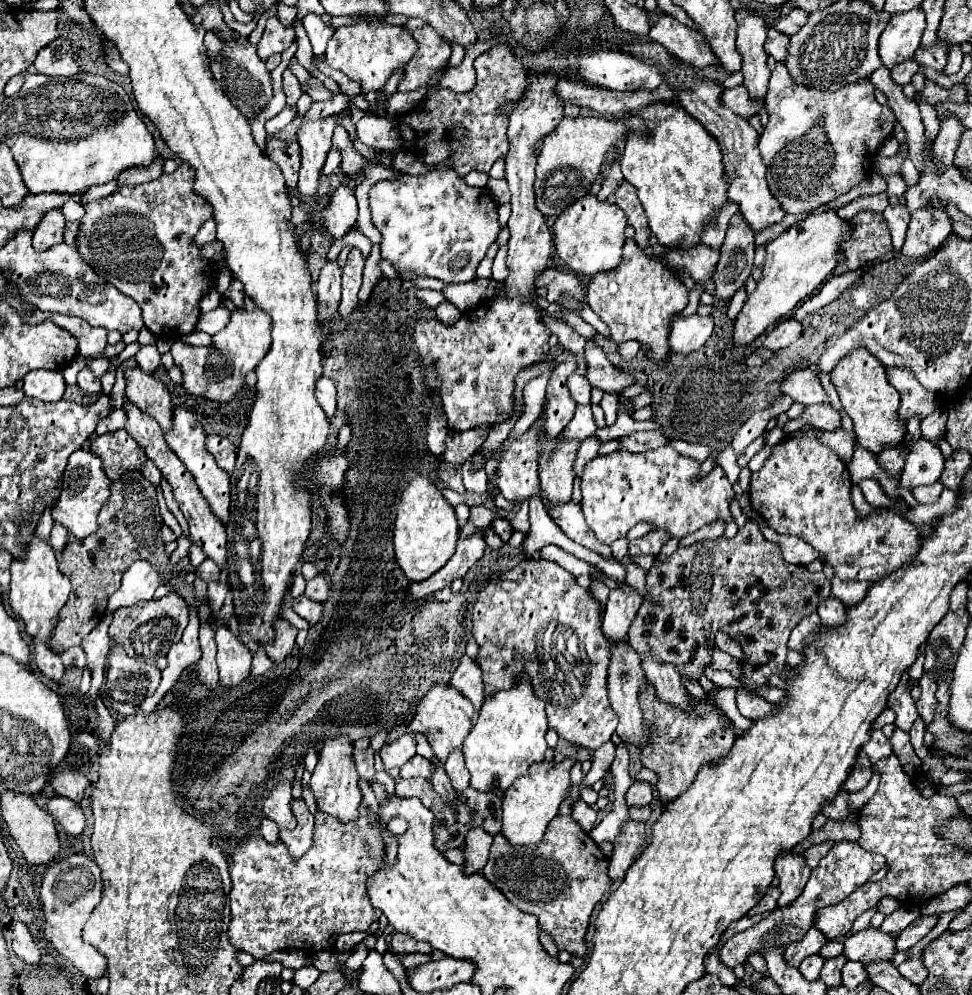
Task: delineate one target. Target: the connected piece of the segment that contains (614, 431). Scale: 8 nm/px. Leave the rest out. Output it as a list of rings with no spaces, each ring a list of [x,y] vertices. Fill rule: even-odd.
[[[619,402],[615,425],[613,425],[613,427],[597,429],[593,435],[599,435],[599,439],[605,443],[605,441],[611,441],[611,439],[619,439],[619,437],[623,437],[623,435],[631,435],[633,431],[657,430],[660,428],[659,423],[653,419],[633,421],[629,412],[623,409]]]

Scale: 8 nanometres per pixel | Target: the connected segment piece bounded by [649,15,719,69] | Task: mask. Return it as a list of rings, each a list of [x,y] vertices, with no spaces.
[[[671,15],[659,17],[659,21],[651,27],[649,37],[661,43],[671,55],[675,55],[677,59],[683,59],[685,63],[691,63],[693,67],[703,69],[719,63],[719,59],[703,41],[701,33],[695,33],[693,29],[681,25]]]

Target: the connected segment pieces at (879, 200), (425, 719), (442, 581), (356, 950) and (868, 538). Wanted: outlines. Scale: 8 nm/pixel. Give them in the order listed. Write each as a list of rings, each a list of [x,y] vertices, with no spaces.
[[[887,193],[871,195],[871,197],[859,197],[859,199],[851,201],[849,205],[841,207],[837,215],[839,215],[839,217],[849,217],[849,219],[853,219],[853,215],[859,213],[859,211],[863,211],[863,209],[869,209],[869,211],[877,211],[877,213],[881,213],[887,205],[889,205],[889,195],[887,195]]]
[[[435,685],[419,703],[417,707],[417,715],[413,719],[413,723],[409,725],[409,731],[419,731],[425,735],[427,743],[431,745],[435,757],[439,761],[447,761],[447,757],[455,751],[463,747],[463,739],[465,733],[469,733],[469,729],[473,727],[473,715],[475,715],[475,707],[451,685]]]
[[[481,531],[475,533],[475,535],[471,535],[471,537],[459,539],[457,541],[457,551],[455,551],[455,555],[451,557],[451,561],[445,567],[441,567],[427,581],[413,583],[411,587],[407,587],[407,601],[425,599],[427,595],[435,593],[437,589],[449,587],[453,579],[465,577],[465,573],[473,567],[473,563],[479,561],[479,557],[483,555],[483,551],[485,551],[485,541],[483,541]]]
[[[365,943],[355,945],[355,947],[353,947],[353,951],[351,951],[351,955],[349,955],[349,959],[345,961],[345,967],[349,967],[349,969],[357,971],[357,967],[359,967],[359,965],[363,965],[363,961],[365,961],[367,953],[369,953],[369,947],[367,947]]]
[[[799,431],[793,437],[789,435],[781,443],[777,443],[773,447],[773,453],[765,459],[763,467],[751,475],[749,501],[751,507],[767,521],[773,531],[781,535],[797,535],[807,541],[813,549],[817,549],[823,555],[823,561],[835,569],[837,577],[865,579],[875,583],[915,557],[921,543],[921,535],[917,527],[913,527],[909,521],[903,521],[901,515],[895,515],[891,511],[873,513],[865,521],[859,521],[851,503],[849,487],[851,481],[847,465],[837,457],[837,453],[825,447],[815,431]]]

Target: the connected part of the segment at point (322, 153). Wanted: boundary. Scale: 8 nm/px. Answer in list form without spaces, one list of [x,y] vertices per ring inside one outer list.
[[[327,117],[311,124],[302,124],[297,131],[297,143],[301,145],[301,171],[297,189],[303,195],[317,195],[321,167],[331,149],[331,135],[335,126],[336,121]]]

